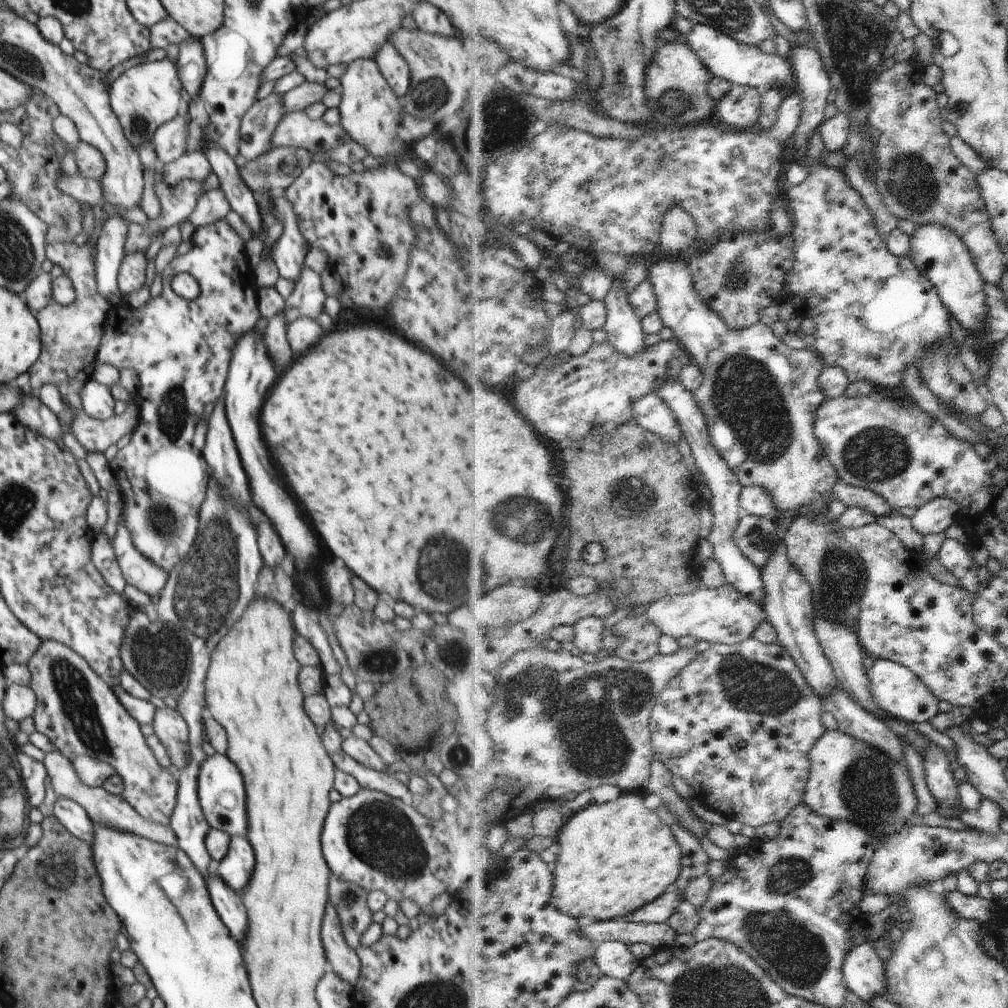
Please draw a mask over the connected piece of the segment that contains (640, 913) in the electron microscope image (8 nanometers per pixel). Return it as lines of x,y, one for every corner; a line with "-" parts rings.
678,892
663,894
657,901
637,910
625,919
629,923
664,924
668,922
684,899

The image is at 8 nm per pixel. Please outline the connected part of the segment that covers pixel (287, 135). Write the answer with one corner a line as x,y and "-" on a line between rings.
306,111
286,113
272,137
274,147
296,147
312,154
330,152
350,141
341,123
330,125
323,119
310,118

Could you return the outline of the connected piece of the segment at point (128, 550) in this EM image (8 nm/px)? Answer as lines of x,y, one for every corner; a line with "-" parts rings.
122,514
112,544
124,580
157,599
166,586
170,573
137,549

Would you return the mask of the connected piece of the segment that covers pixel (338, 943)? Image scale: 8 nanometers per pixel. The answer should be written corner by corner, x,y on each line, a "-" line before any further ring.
329,900
321,926
321,937
329,969
354,988
360,978
361,960
355,949
346,942
338,913

